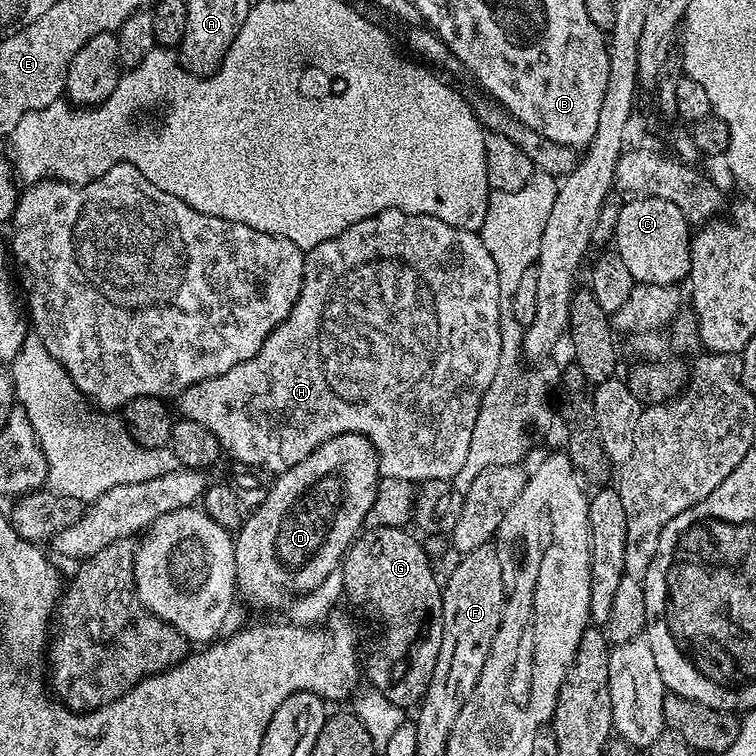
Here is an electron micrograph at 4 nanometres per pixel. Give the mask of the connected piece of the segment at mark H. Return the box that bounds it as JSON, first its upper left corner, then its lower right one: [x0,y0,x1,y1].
[179,208,502,482]

